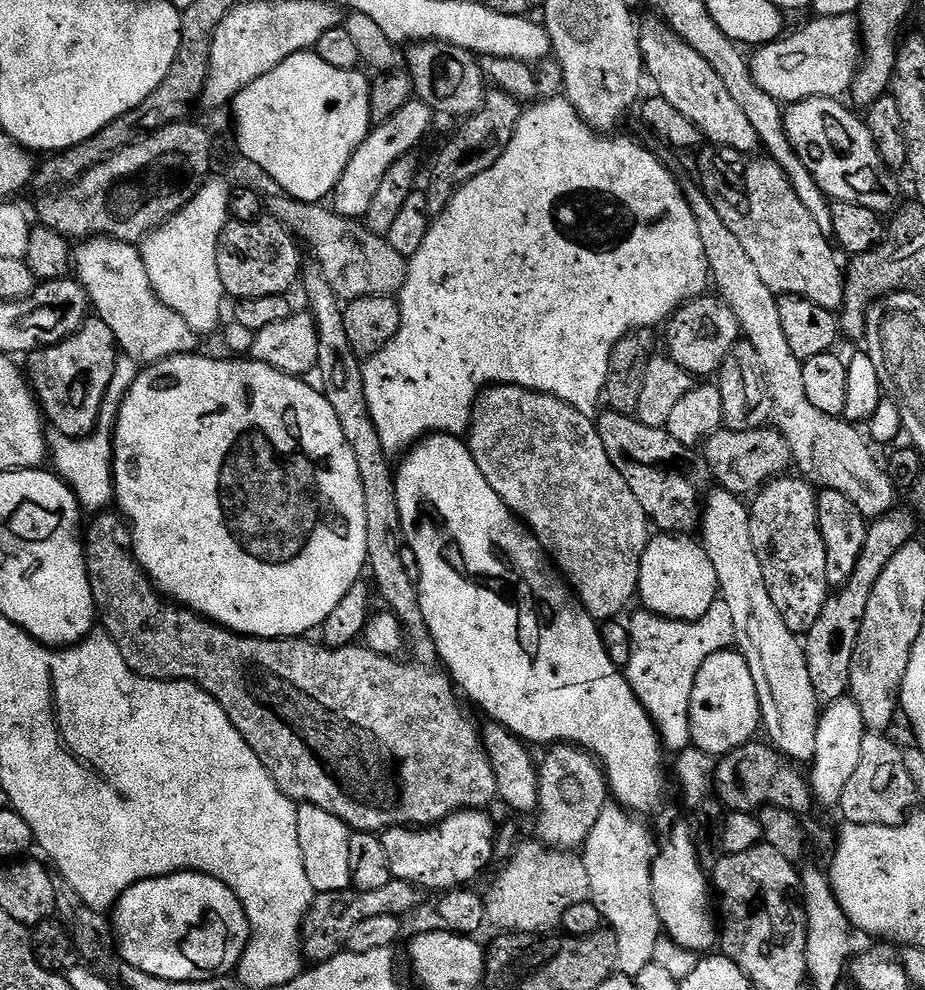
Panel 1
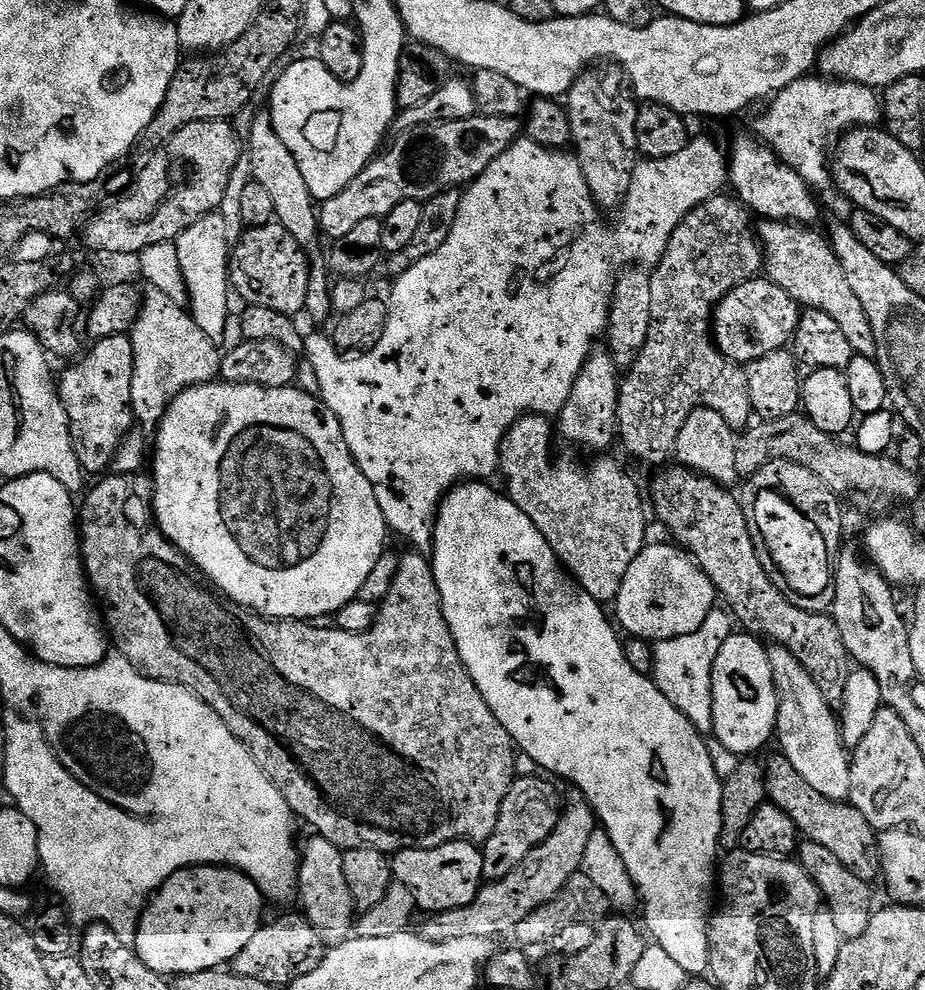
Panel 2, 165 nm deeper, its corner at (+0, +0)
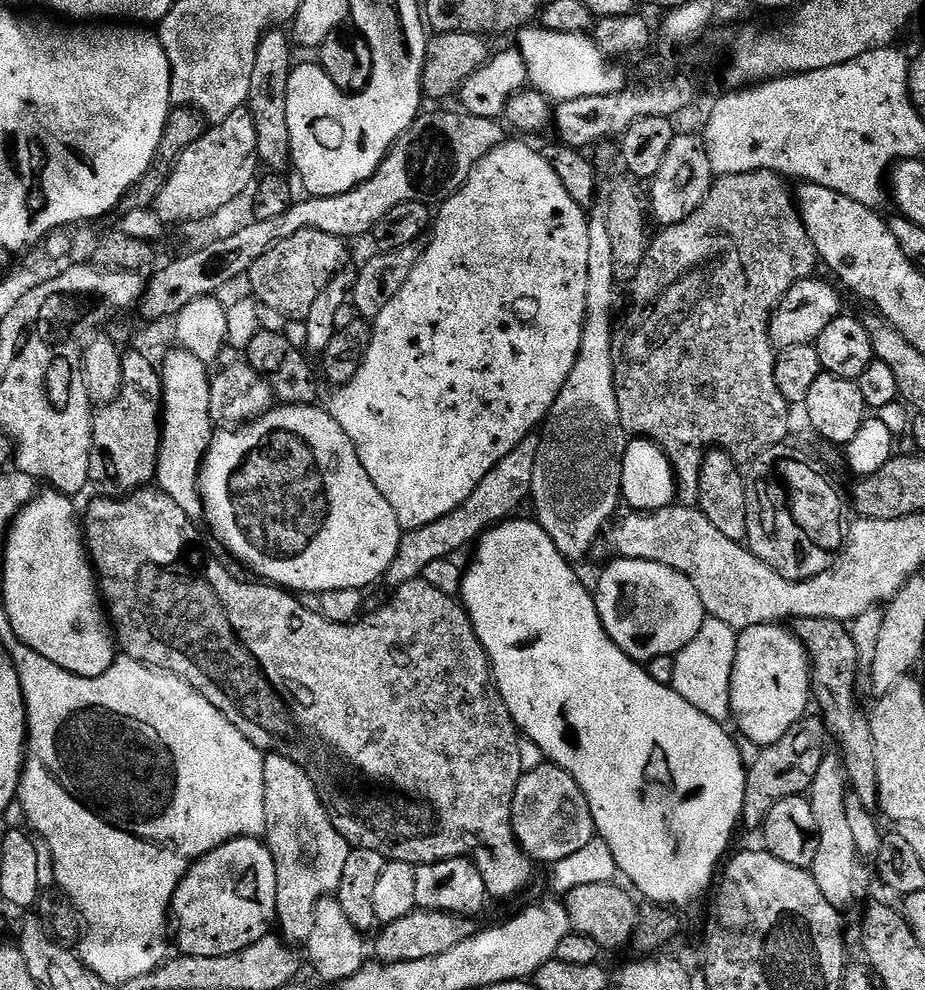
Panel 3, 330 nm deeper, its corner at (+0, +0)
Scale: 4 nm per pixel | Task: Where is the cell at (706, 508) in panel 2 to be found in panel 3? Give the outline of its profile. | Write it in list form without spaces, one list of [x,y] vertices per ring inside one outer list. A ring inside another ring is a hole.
[[[814,618],[797,619],[794,634],[800,639],[808,652],[808,662],[812,673],[812,691],[814,704],[823,717],[827,735],[840,743],[839,751],[844,762],[844,774],[847,783],[856,791],[856,796],[868,808],[875,809],[878,804],[878,778],[876,777],[876,759],[874,758],[874,738],[872,725],[867,719],[856,720],[856,672],[860,659],[854,646],[849,625],[843,620]]]

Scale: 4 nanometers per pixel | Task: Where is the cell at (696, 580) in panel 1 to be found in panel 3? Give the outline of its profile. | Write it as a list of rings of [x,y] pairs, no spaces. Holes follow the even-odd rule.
[[[613,559],[613,564],[605,570],[594,584],[596,609],[600,615],[600,621],[608,636],[619,648],[626,653],[631,660],[647,662],[662,655],[675,657],[698,635],[702,630],[706,613],[702,606],[702,598],[694,586],[694,582],[686,574],[674,570],[665,564],[650,562],[649,560]]]

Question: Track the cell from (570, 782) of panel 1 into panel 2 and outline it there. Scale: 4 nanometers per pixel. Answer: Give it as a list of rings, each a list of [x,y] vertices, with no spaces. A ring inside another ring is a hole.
[[[583,798],[575,799],[569,804],[567,801],[561,807],[560,817],[552,833],[537,848],[532,848],[530,854],[526,854],[526,858],[522,858],[520,865],[506,874],[504,880],[485,883],[470,906],[431,913],[425,919],[428,921],[418,928],[418,935],[426,942],[454,942],[454,938],[492,940],[503,932],[511,933],[518,922],[522,922],[522,918],[534,914],[534,910],[546,906],[555,896],[561,895],[581,871],[590,834],[598,830],[596,813],[588,805],[588,801]]]

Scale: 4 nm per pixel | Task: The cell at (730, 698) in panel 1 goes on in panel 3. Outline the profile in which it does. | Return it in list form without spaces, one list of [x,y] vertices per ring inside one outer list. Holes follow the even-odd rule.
[[[779,623],[759,624],[743,629],[736,637],[736,657],[730,682],[731,719],[736,720],[740,732],[757,749],[769,747],[803,719],[810,708],[812,673],[808,662],[808,652],[800,639]]]

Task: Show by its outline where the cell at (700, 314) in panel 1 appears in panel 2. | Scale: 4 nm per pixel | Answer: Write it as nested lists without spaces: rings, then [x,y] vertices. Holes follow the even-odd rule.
[[[767,278],[744,280],[734,290],[720,299],[716,311],[712,313],[710,333],[716,347],[728,360],[747,366],[752,361],[780,348],[788,348],[796,335],[800,321],[801,305],[796,303],[782,286]]]

